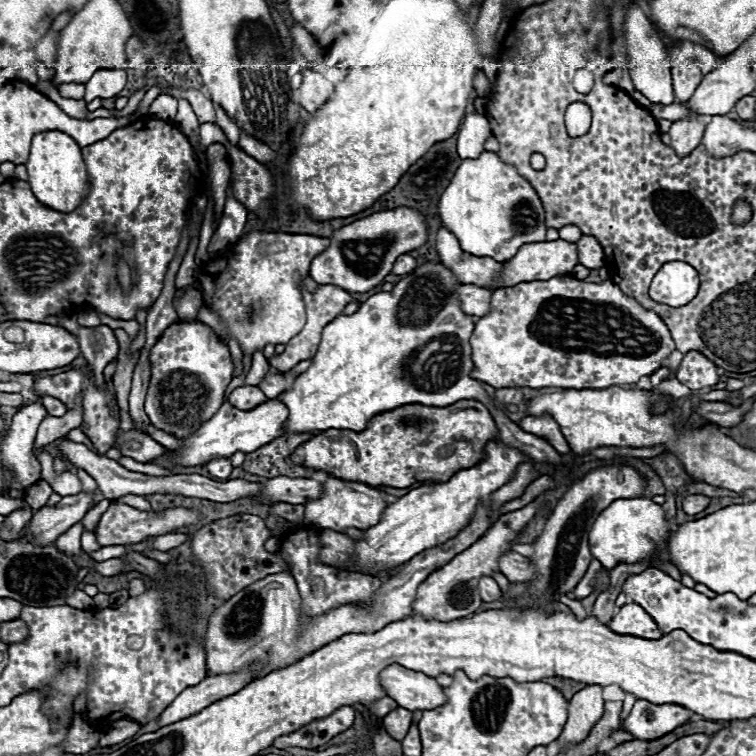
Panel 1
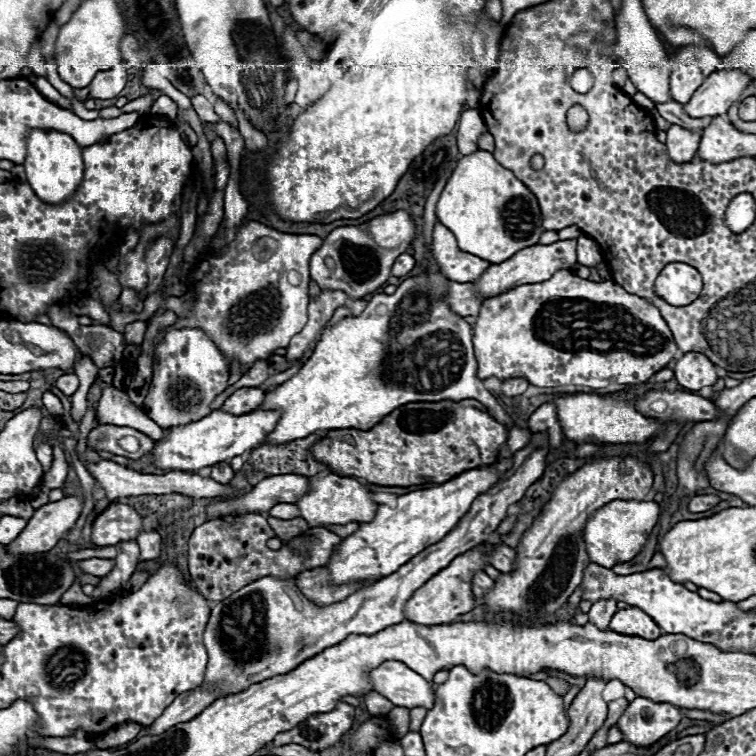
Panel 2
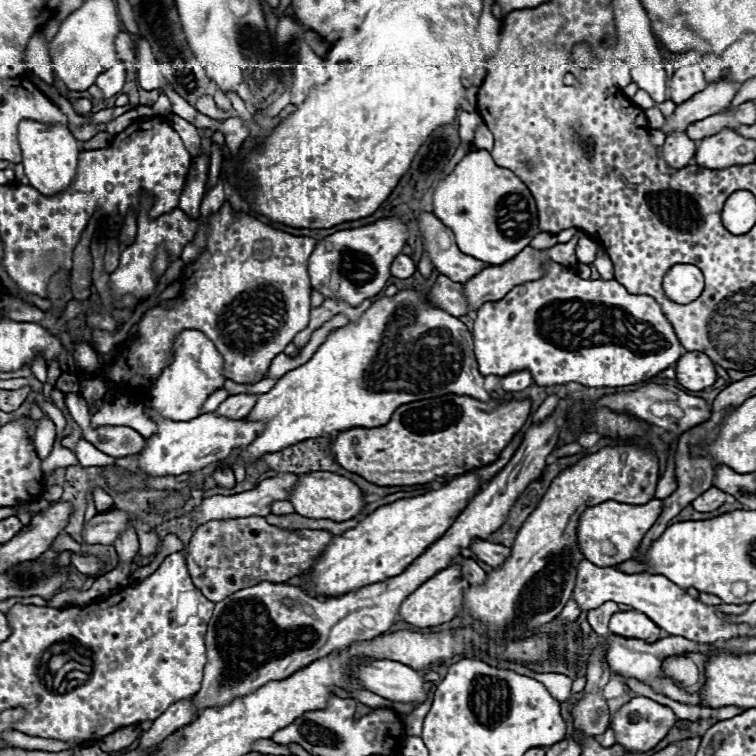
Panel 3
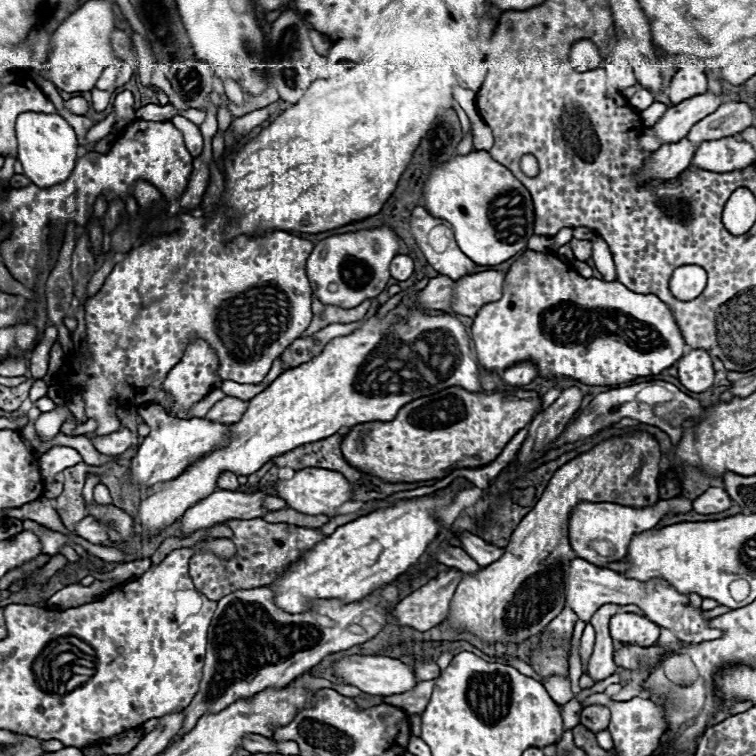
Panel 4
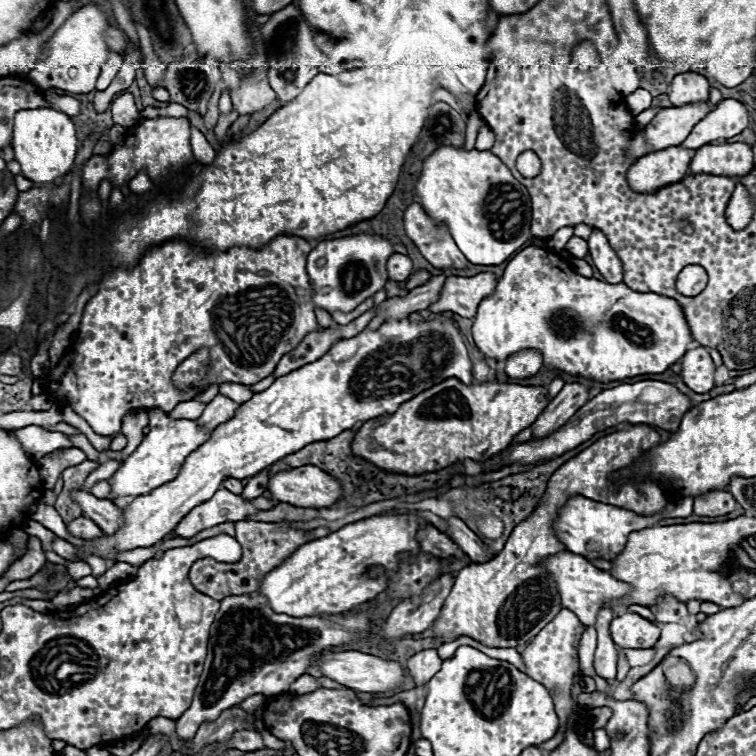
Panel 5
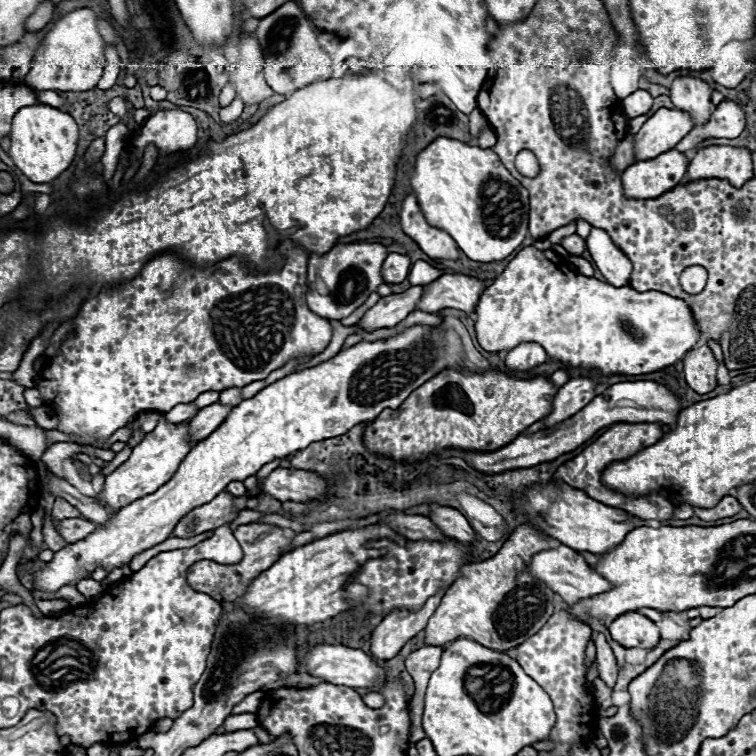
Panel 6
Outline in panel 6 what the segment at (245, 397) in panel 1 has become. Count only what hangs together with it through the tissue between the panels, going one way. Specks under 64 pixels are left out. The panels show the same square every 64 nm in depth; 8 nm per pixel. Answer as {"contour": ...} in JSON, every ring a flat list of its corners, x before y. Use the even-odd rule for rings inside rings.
{"contour":[[220,402,202,408,190,422,188,440,198,442,200,438,206,438,208,434,212,434,212,430,216,430,216,426,220,426,220,422,224,422,224,418,228,416,228,410,230,408,222,406]]}

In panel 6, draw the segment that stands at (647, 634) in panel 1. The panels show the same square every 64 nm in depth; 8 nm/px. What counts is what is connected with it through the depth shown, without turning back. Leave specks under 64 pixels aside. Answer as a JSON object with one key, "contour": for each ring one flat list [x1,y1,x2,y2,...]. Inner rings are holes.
{"contour":[[638,612,622,614,620,618,616,618,616,622,612,622,608,626,608,632,610,632,612,640,616,640,624,648,650,650,660,642,658,626,650,618,646,618]]}

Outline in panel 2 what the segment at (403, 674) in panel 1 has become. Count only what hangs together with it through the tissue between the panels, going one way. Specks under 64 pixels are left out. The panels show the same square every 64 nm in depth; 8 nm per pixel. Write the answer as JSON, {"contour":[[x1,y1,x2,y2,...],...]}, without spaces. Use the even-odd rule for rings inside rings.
{"contour":[[388,660,368,674,374,690,388,698,394,706,404,708,432,708,434,688,420,674,404,666,402,662]]}

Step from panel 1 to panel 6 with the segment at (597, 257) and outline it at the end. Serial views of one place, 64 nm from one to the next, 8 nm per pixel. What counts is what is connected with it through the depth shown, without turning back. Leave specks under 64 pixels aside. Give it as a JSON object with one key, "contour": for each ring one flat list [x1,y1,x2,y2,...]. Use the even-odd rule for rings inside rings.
{"contour":[[570,234,570,236,562,238,562,246,564,246,570,254,576,254,576,256,582,256,582,252,586,250,586,244,584,244,584,240,582,240,578,234]]}

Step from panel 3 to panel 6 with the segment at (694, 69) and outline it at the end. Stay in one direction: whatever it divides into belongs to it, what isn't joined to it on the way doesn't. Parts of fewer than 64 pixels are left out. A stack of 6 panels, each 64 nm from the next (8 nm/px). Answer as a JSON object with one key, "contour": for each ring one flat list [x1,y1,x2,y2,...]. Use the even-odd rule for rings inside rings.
{"contour":[[692,76,676,78,670,86,670,98,676,110,682,110,692,118,694,126,702,126,710,120,710,88,704,80]]}

